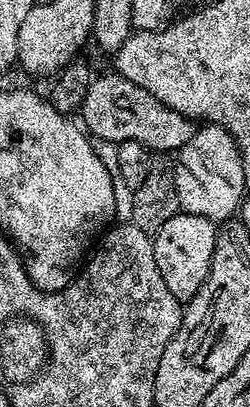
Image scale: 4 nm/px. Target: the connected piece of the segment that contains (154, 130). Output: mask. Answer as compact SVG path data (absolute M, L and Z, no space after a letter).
M109 70L106 76L94 75L90 79L89 89L79 109L80 116L82 120L80 123L90 137L116 145L124 140L134 140L153 154L176 153L178 148L191 142L195 131L194 121L163 106L163 102L159 102L155 94L123 78L115 70Z

